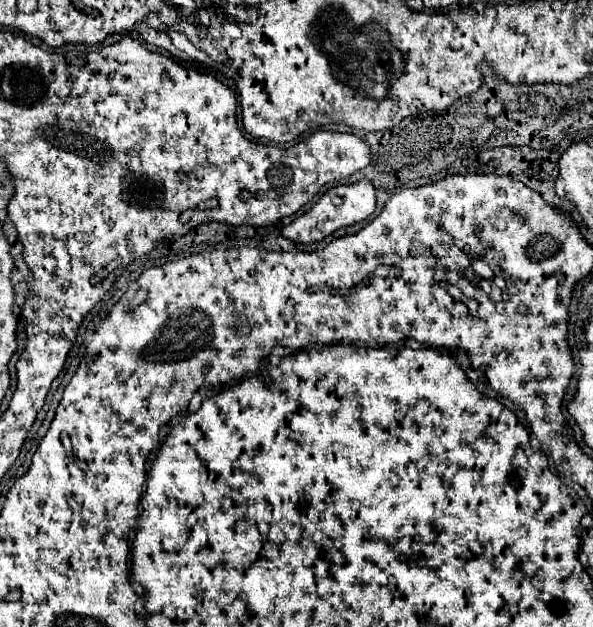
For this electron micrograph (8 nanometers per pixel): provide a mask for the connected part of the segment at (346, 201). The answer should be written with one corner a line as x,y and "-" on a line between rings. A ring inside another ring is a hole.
364,179
354,185
338,185
338,187
328,189
308,213
300,215
296,221
286,225
282,229
282,235
292,241
298,241
298,243
316,243
340,227
354,225
358,221
368,219
374,213
374,209
376,209
376,195
374,195
374,187
370,181

